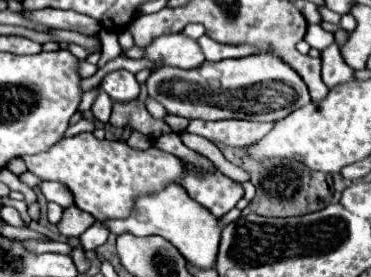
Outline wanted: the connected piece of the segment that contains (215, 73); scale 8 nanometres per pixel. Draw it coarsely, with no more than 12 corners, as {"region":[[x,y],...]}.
{"region":[[273,54],[145,82],[169,114],[275,122],[311,102]]}

